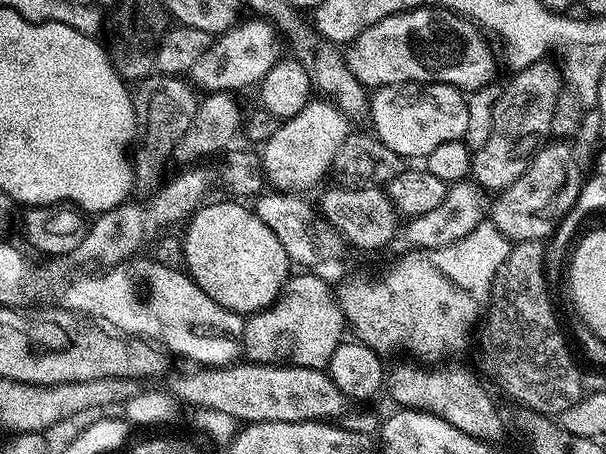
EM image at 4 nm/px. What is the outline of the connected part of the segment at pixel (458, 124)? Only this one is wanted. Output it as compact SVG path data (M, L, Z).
M386 84L371 93L371 104L371 131L376 139L405 158L427 158L442 142L463 140L470 119L468 96L449 84Z

